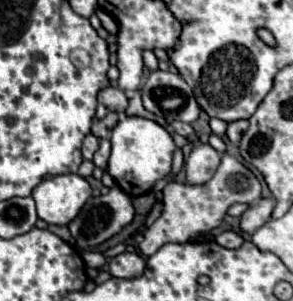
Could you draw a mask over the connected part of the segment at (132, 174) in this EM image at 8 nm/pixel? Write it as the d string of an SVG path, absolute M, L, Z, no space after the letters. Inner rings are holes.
M124 115L112 129L110 143L112 143L112 155L108 161L108 173L116 179L120 189L130 197L148 193L156 181L164 179L170 173L176 143L172 135L156 121Z

